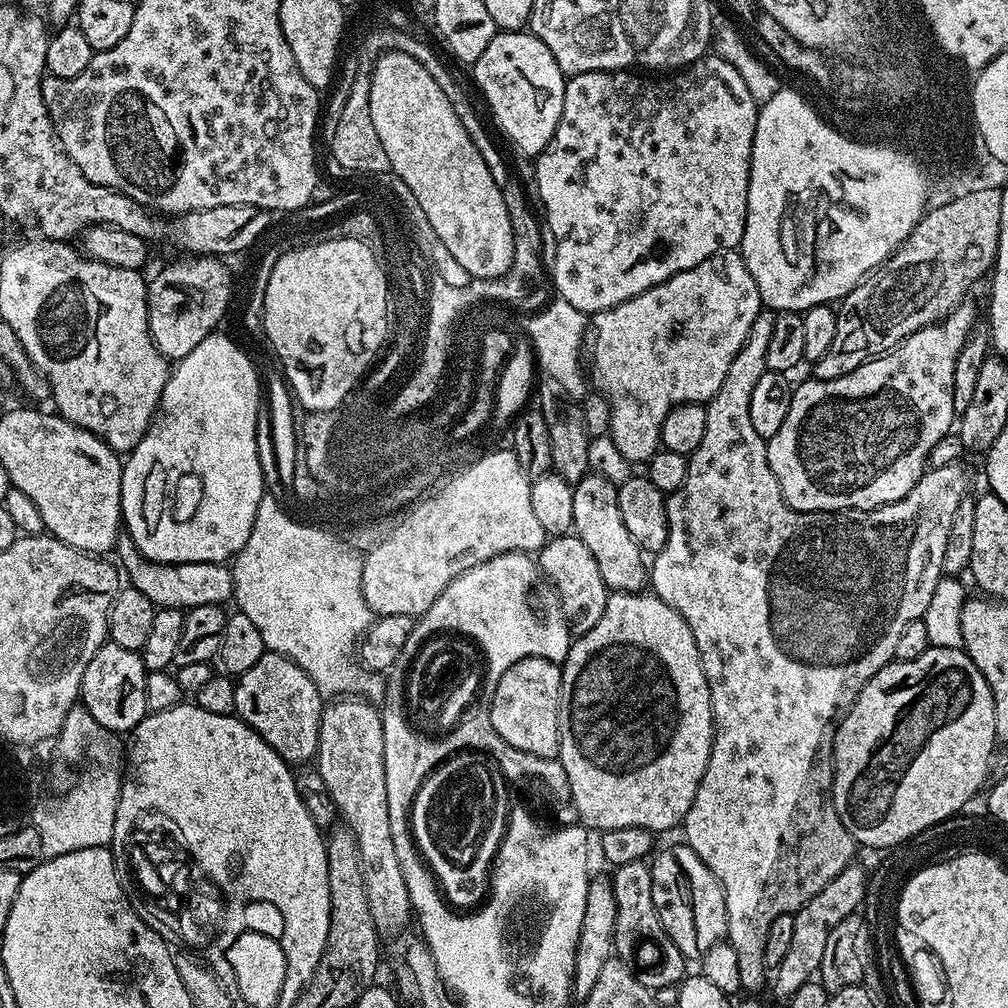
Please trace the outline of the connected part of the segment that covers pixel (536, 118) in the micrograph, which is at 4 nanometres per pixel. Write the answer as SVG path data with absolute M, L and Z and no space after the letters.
M531 30L497 31L490 46L482 50L482 58L471 65L470 72L508 140L524 156L535 158L552 142L562 118L562 102L566 77L554 62L554 54Z

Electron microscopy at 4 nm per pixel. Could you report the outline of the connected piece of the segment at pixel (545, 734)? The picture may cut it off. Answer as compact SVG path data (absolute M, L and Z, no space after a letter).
M526 654L502 674L492 696L491 726L511 748L528 756L557 759L560 755L560 694L563 669L557 661Z

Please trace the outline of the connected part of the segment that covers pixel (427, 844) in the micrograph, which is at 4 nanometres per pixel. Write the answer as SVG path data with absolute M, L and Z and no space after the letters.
M464 750L449 756L444 763L436 765L418 790L410 817L412 836L453 909L472 910L483 905L490 891L492 861L500 851L500 841L504 839L504 829L508 823L509 799L508 789L502 778L498 778L498 770L491 759L476 750Z

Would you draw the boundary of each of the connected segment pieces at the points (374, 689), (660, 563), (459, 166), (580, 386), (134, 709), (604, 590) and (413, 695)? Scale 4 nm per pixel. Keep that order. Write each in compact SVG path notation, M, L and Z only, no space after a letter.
M265 494L258 502L258 514L254 514L254 526L246 546L231 561L234 582L235 607L262 633L262 642L269 652L290 658L314 682L314 686L324 698L344 698L349 694L359 694L372 702L384 699L384 680L379 675L365 670L358 663L358 648L361 636L372 625L374 614L362 594L361 553L350 552L350 548L332 544L328 536L322 536L326 544L318 544L314 554L292 554L286 548L286 538L280 538L280 515L286 511L272 494Z
M761 310L758 318L754 318L754 326L750 326L750 334L746 334L746 342L742 346L742 350L738 350L738 354L734 354L734 362L730 362L730 370L726 370L726 378L722 378L722 386L718 386L718 394L714 394L712 399L707 401L706 407L706 434L702 434L702 442L698 442L698 450L694 450L691 456L688 457L688 469L686 470L686 482L680 487L678 492L671 493L667 497L668 501L668 537L666 538L666 546L662 546L662 550L655 553L653 562L650 564L650 588L651 591L658 597L662 598L662 602L666 602L666 606L670 606L684 619L686 626L690 626L690 634L694 634L694 642L698 646L698 658L702 662L702 670L706 674L706 682L710 686L710 702L712 703L712 749L710 750L710 758L708 759L708 769L702 774L702 782L698 786L698 790L694 794L694 802L690 806L690 810L684 815L684 823L682 831L684 831L683 839L686 841L689 848L694 850L694 854L698 854L698 858L702 858L704 865L711 870L714 878L718 878L718 882L724 891L726 898L726 918L728 919L728 934L726 942L730 946L734 946L735 954L738 958L738 978L740 979L740 987L745 993L759 993L759 988L764 984L764 975L766 969L764 967L764 955L766 954L766 934L770 934L770 922L774 922L774 918L779 916L791 916L798 911L806 902L810 902L810 898L814 898L814 894L818 894L827 884L834 878L838 878L838 874L842 874L842 870L853 863L852 856L858 851L858 845L854 837L846 830L846 826L842 826L842 822L838 818L838 814L834 810L834 802L832 801L832 743L836 737L836 727L840 725L840 720L850 710L850 706L858 698L860 691L866 686L866 682L870 682L870 678L874 674L878 674L878 670L882 670L882 666L886 666L895 657L896 647L898 646L898 637L902 634L902 630L906 630L906 626L910 626L910 622L921 619L924 611L930 603L931 595L934 594L935 587L938 586L941 577L945 575L943 570L943 555L946 549L946 538L949 537L950 522L953 521L953 515L957 511L958 502L962 500L965 494L969 491L968 480L964 477L963 463L957 462L950 466L938 466L937 468L928 468L924 475L921 476L918 483L910 490L910 494L906 494L906 498L902 498L893 504L883 504L880 508L871 508L868 512L861 508L845 508L843 512L799 512L794 510L782 498L782 490L778 486L778 478L774 478L774 470L770 470L770 462L768 461L768 446L758 434L758 430L754 430L754 426L750 422L750 397L754 394L754 386L758 386L758 378L762 378L762 374L768 371L766 366L766 346L770 346L770 334L774 334L774 322L776 321L777 313L772 310Z
M404 52L377 55L370 82L370 119L382 142L382 150L386 150L391 174L404 182L418 198L418 206L422 206L435 233L458 260L458 266L477 281L493 280L506 274L510 262L514 262L514 230L510 230L503 187L490 174L482 154L466 134L466 126L462 126L458 114L454 114L450 98L442 94L441 87L430 76L430 70Z
M559 298L549 301L541 310L529 317L526 333L532 344L533 354L539 371L544 376L556 382L569 397L582 402L588 394L582 364L584 332L587 328L588 316Z
M105 642L90 658L90 666L86 666L86 674L82 674L80 700L94 714L94 718L102 727L113 734L128 734L149 715L146 706L146 678L148 669L139 652L126 650L126 646L118 646Z
M575 534L551 537L539 549L538 567L544 579L556 590L569 629L579 634L595 626L598 618L602 618L602 610L606 610L610 590L602 582L602 574L598 574L598 562L594 562L594 554L590 554L586 542L582 542Z
M452 634L441 637L441 640L429 639L423 645L425 648L414 656L406 673L406 711L413 725L420 730L455 728L482 685L481 653L476 650L471 652L467 639Z

